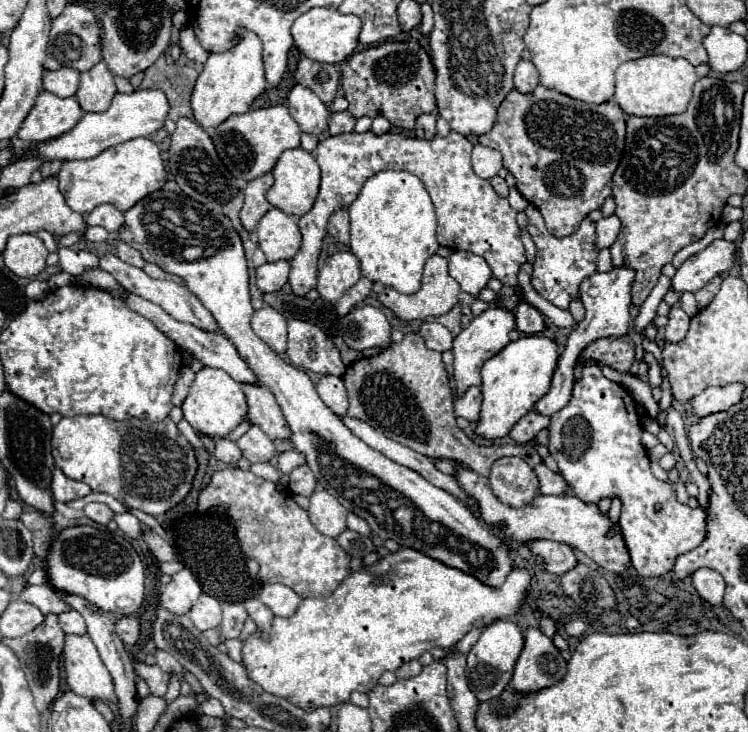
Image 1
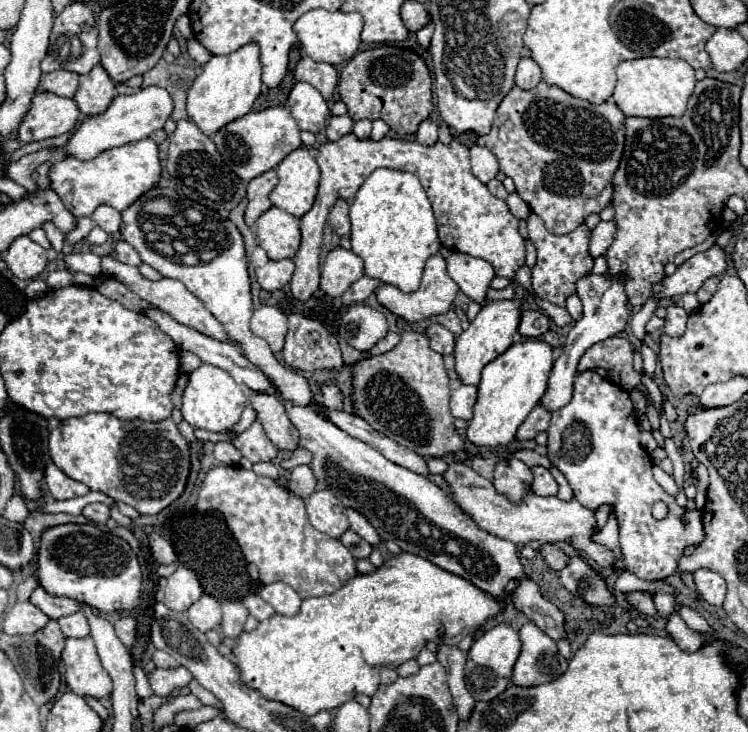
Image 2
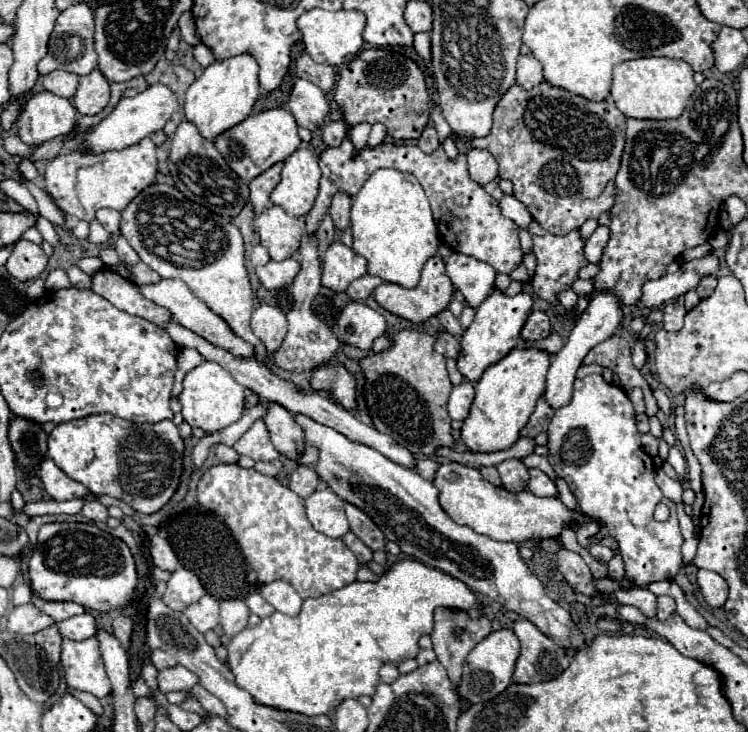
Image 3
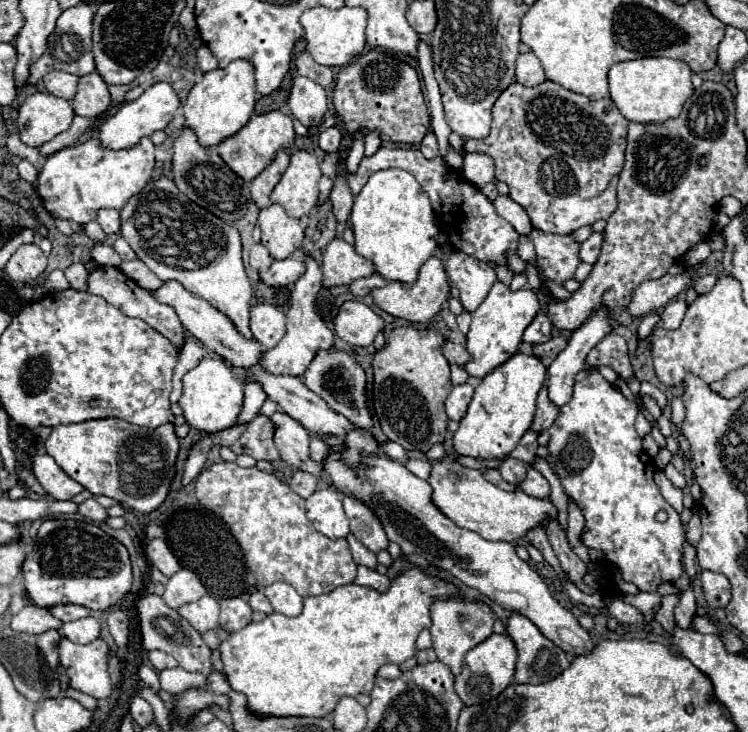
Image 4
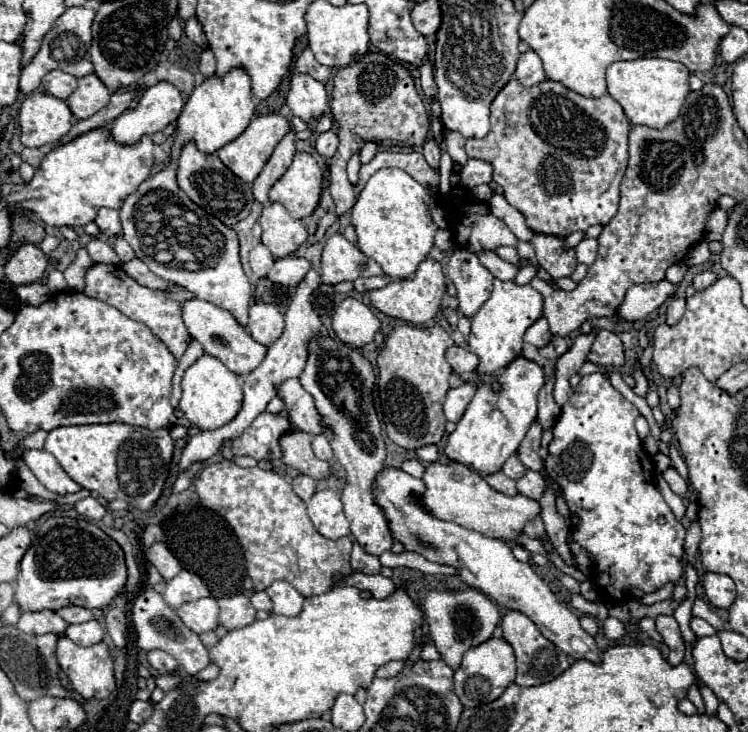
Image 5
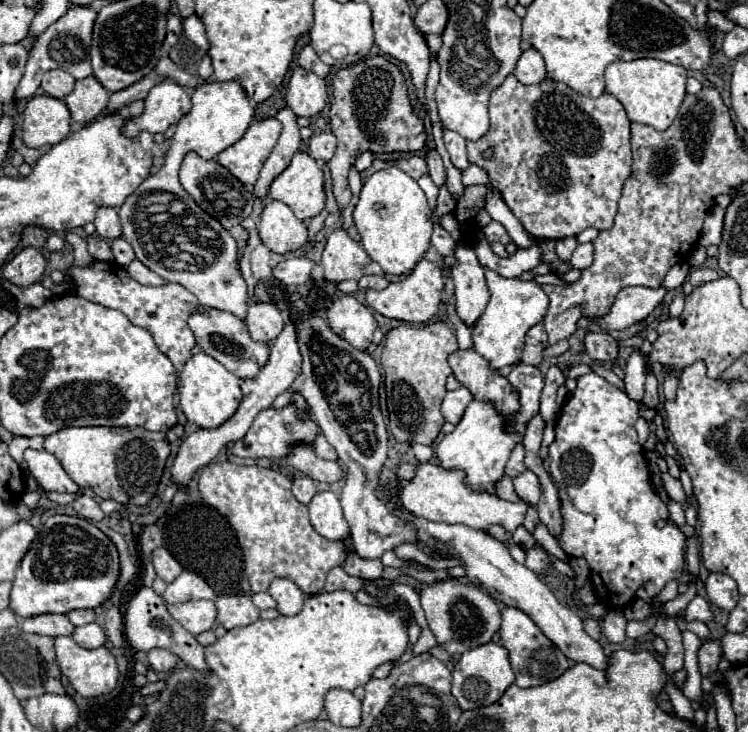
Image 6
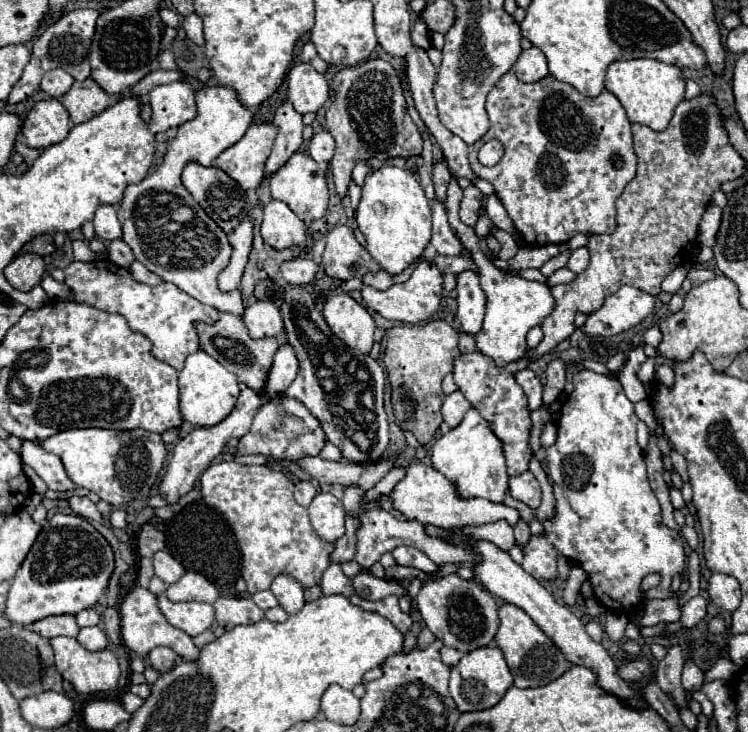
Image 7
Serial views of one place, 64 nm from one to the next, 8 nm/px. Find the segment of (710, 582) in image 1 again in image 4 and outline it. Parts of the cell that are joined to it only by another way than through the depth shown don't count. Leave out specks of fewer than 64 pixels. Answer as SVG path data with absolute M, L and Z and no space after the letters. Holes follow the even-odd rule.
M702 572L702 588L704 588L704 596L708 606L712 608L726 608L728 602L732 600L732 584L724 574L716 574L716 572Z

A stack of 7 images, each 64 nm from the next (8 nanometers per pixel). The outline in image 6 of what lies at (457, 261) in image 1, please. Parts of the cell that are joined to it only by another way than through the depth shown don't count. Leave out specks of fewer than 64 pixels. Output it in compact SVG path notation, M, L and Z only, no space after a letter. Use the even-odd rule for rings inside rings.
M460 244L456 248L456 266L450 270L456 284L456 312L460 320L472 328L476 320L484 314L488 304L488 288L484 280L484 270L474 254L474 248Z

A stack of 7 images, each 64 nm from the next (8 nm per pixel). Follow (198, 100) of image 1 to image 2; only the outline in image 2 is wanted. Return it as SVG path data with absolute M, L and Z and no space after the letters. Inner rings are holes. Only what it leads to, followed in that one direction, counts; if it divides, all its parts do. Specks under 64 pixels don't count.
M246 44L228 56L212 56L196 76L192 88L188 90L186 108L188 118L194 120L194 124L206 136L212 136L212 132L218 132L220 128L224 128L224 124L230 124L232 120L246 116L252 110L252 104L262 90L262 68L258 56L258 46Z

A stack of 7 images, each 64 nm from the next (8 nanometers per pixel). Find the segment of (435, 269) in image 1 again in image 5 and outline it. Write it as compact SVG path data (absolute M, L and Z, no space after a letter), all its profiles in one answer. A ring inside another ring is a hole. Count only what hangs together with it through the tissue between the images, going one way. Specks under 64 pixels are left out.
M424 260L418 266L414 278L392 280L382 290L370 290L370 302L372 302L374 308L384 312L386 316L400 318L400 320L406 320L406 322L412 322L412 324L422 324L422 322L436 316L436 312L440 310L444 292L446 292L446 278L444 278L442 266L436 260Z

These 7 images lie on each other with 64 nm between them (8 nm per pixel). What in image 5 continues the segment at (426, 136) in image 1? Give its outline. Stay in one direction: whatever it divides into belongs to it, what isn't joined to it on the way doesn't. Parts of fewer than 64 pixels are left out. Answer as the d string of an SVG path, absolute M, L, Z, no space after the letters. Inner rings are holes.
M428 140L424 146L422 146L422 154L424 154L424 158L428 160L428 164L432 166L432 168L440 168L440 148L438 148L438 144L434 142L434 140Z

